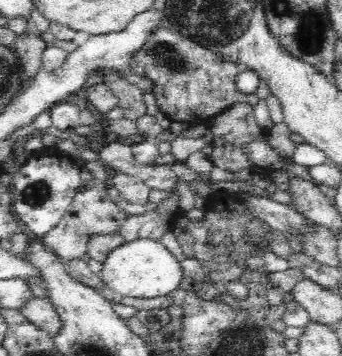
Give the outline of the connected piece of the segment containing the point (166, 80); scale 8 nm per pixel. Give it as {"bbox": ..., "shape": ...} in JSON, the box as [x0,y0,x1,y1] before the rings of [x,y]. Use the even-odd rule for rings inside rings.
{"bbox":[129,27,258,124],"shape":[[[155,27],[146,41],[129,59],[131,74],[142,75],[152,81],[155,100],[160,113],[171,122],[192,124],[218,118],[218,115],[245,103],[254,107],[258,103],[256,93],[240,92],[236,77],[241,70],[235,63],[228,63],[215,51],[194,43],[189,37],[171,27]]]}

